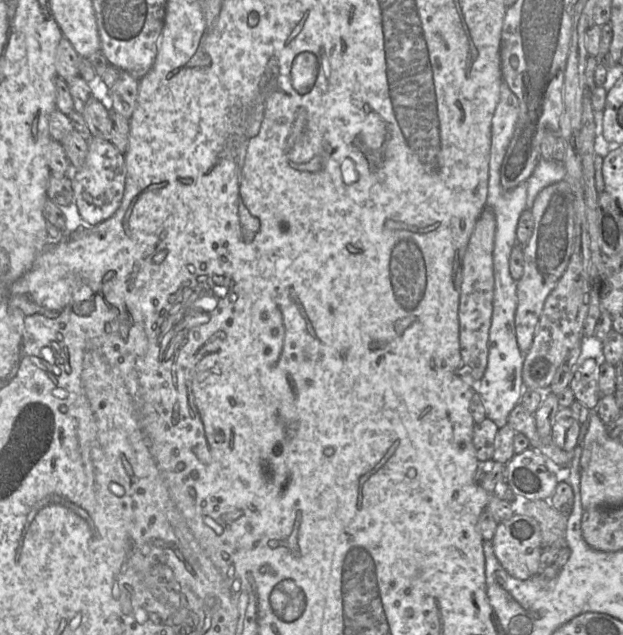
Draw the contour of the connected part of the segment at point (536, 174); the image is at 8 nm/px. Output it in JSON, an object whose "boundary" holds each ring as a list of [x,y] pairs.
{"boundary":[[[541,159],[527,180],[526,210],[531,210],[535,198],[544,188],[564,180],[566,171],[563,163]]]}

